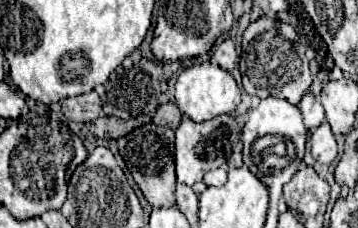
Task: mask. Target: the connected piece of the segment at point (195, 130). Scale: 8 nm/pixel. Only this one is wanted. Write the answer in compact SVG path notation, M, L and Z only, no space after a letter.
M223 114L219 118L207 120L207 122L191 122L189 118L183 118L179 128L175 130L175 171L177 182L193 186L195 182L203 180L203 174L207 170L219 168L225 164L223 148L225 148L225 136L239 136L239 128L233 114Z

